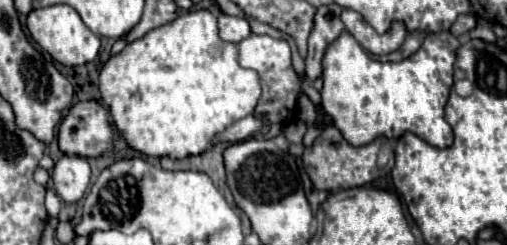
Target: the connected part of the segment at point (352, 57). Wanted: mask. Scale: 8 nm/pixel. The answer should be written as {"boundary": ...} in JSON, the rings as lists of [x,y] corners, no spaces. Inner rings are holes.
{"boundary":[[[343,31],[323,59],[321,103],[353,147],[369,145],[379,137],[399,139],[405,133],[415,133],[429,145],[447,149],[453,145],[453,129],[445,121],[445,103],[453,87],[457,49],[459,41],[449,31],[429,33],[411,57],[399,63],[381,63],[369,59],[361,45]]]}

